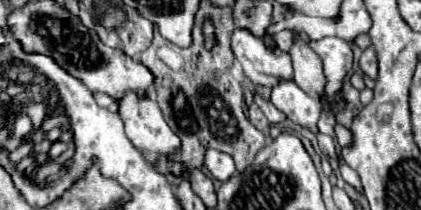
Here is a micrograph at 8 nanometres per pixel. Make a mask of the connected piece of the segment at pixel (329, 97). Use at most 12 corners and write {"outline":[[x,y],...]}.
{"outline":[[343,38],[311,40],[323,60],[323,100],[333,114],[345,110],[343,80],[353,66]]}

